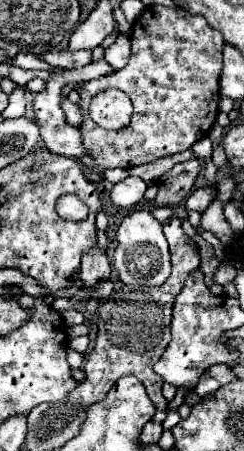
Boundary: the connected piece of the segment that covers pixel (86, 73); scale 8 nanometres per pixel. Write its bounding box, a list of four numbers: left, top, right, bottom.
[34,60,112,158]

